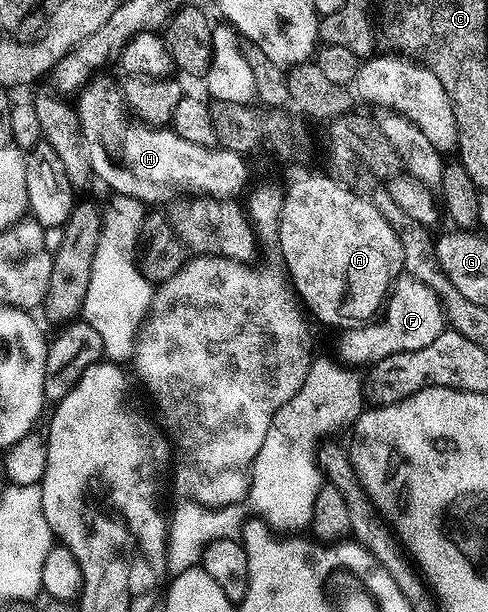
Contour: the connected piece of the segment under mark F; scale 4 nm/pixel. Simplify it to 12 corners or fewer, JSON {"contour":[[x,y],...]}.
{"contour":[[394,280],[381,317],[339,333],[337,357],[366,368],[432,344],[447,326],[438,294]]}

